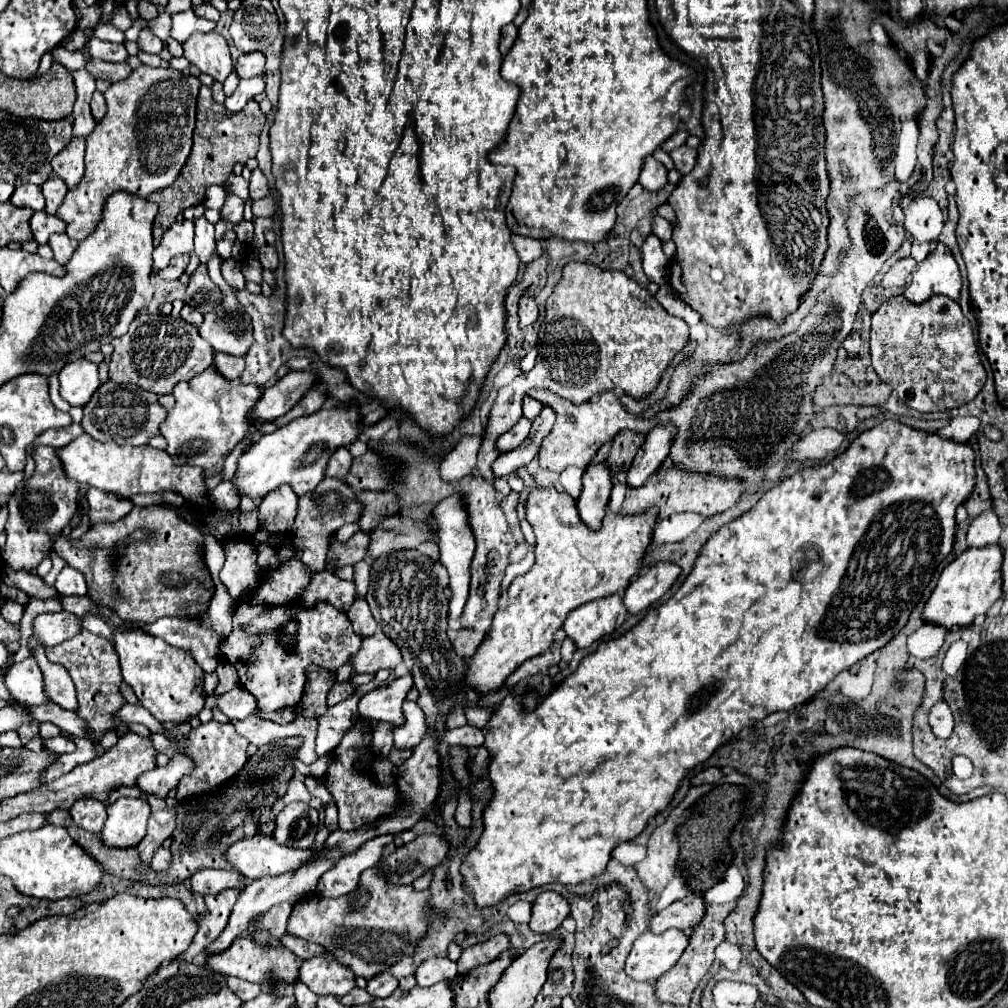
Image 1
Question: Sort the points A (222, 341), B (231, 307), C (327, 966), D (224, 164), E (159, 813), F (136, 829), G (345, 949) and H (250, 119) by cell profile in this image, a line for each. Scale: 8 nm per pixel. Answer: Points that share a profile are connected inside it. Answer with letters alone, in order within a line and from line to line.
A B
C
D H
E
F
G

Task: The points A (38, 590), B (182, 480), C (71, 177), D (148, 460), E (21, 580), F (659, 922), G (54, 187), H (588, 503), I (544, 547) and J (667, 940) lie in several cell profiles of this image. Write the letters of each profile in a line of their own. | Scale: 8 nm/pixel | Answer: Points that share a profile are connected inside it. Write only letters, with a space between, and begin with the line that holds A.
A E
B D
C
F
G
H
I
J

